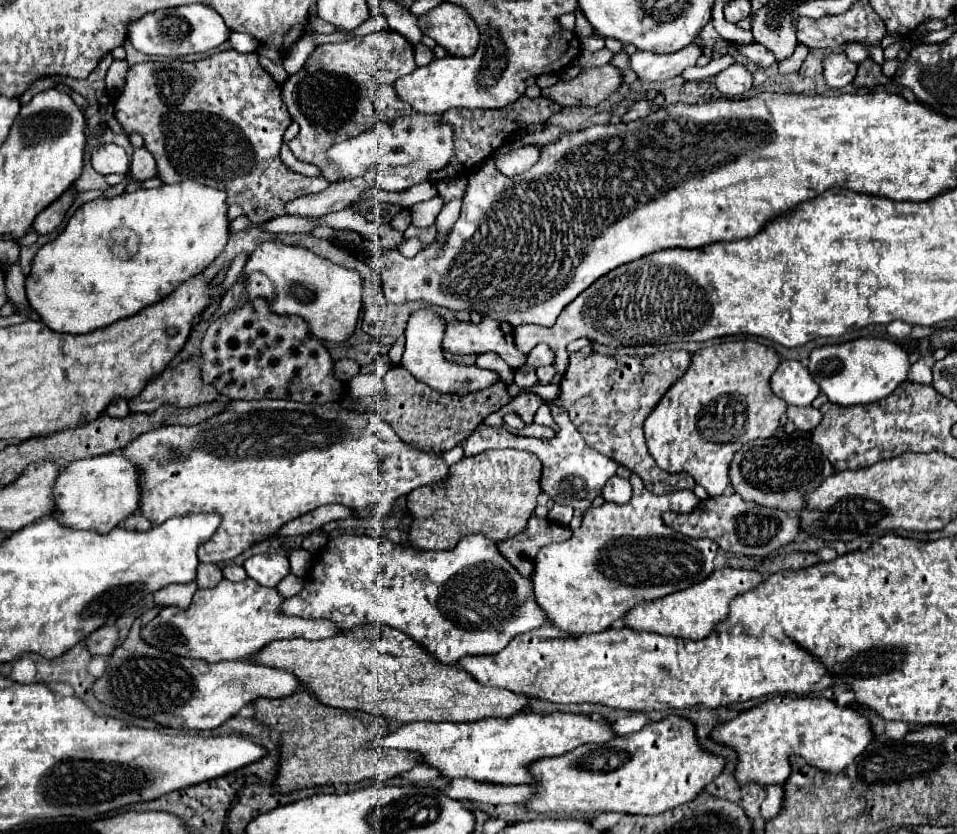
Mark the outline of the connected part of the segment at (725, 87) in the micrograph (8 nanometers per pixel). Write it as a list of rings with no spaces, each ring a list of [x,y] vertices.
[[[734,64],[726,70],[722,70],[716,80],[716,90],[720,94],[726,96],[740,96],[742,92],[746,92],[752,86],[752,74],[742,66],[742,64]]]

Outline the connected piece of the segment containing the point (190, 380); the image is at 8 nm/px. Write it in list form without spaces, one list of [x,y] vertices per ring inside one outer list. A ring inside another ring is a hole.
[[[192,358],[180,364],[174,364],[170,368],[166,368],[160,376],[156,376],[154,380],[150,380],[146,384],[146,388],[140,392],[140,398],[132,398],[128,402],[132,412],[154,412],[156,408],[160,408],[162,404],[174,404],[178,408],[190,408],[190,406],[198,406],[204,402],[214,402],[218,398],[218,392],[214,386],[208,386],[200,380],[200,360]]]

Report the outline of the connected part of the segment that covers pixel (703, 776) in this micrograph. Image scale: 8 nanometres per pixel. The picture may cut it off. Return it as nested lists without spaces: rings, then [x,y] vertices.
[[[670,714],[640,732],[618,736],[604,744],[584,744],[554,758],[542,758],[530,766],[538,796],[528,802],[538,814],[558,812],[626,812],[656,816],[694,800],[714,778],[724,772],[726,758],[700,746],[696,724],[690,718]]]

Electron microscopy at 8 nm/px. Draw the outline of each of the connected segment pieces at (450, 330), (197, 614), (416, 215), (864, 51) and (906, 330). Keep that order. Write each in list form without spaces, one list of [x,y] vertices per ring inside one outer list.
[[[482,318],[480,324],[452,320],[448,322],[444,342],[444,350],[454,354],[484,354],[496,352],[512,370],[522,368],[526,364],[526,354],[514,348],[512,340],[512,326],[504,324],[494,318]]]
[[[224,578],[214,588],[196,590],[188,610],[180,610],[174,606],[162,608],[160,614],[144,626],[142,638],[148,644],[178,656],[220,662],[220,660],[250,660],[266,644],[282,638],[320,640],[338,634],[338,626],[326,618],[286,616],[282,612],[284,600],[286,598],[276,588],[264,588],[252,578],[246,578],[242,582],[230,582]]]
[[[434,196],[426,202],[420,202],[416,206],[412,206],[412,224],[416,226],[434,226],[434,220],[438,216],[438,212],[442,210],[444,202],[440,196]]]
[[[850,42],[850,44],[846,44],[846,46],[844,46],[844,54],[848,56],[848,60],[852,60],[852,62],[856,62],[856,64],[864,62],[866,58],[872,58],[872,60],[874,60],[874,62],[878,62],[878,64],[882,64],[882,62],[884,62],[882,48],[880,48],[880,46],[870,48],[870,46],[866,46],[866,44]]]
[[[894,320],[894,322],[888,324],[888,336],[894,338],[894,340],[906,338],[910,334],[910,330],[912,330],[912,326],[906,324],[906,322],[902,322],[902,320]]]

